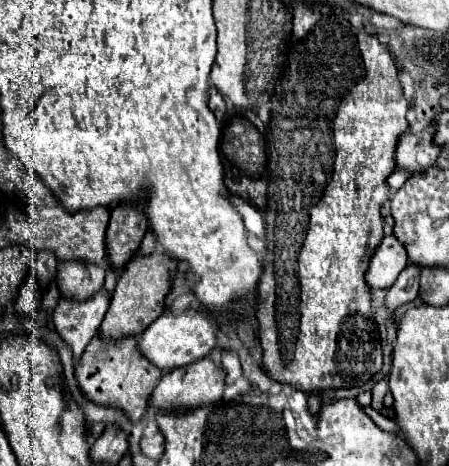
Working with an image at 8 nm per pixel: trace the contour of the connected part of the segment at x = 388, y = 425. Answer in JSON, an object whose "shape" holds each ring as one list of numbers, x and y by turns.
{"shape":[[368,407,368,413,370,413,370,419,380,427,380,429,384,429,384,431,394,431,394,433,398,433,398,425,392,421,392,419,388,419,388,417,384,417,384,415,380,415,378,411,374,411,372,407]]}

